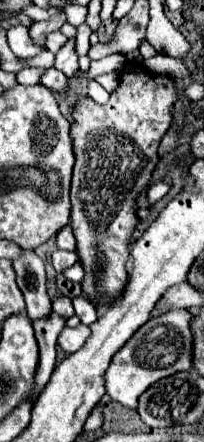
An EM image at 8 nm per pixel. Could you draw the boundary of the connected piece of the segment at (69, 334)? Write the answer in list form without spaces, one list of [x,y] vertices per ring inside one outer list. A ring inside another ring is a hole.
[[[79,324],[77,328],[63,328],[63,332],[59,334],[59,346],[63,352],[73,354],[87,342],[89,336],[91,336],[91,330],[89,326],[83,326],[83,324]]]

